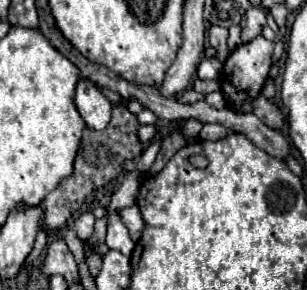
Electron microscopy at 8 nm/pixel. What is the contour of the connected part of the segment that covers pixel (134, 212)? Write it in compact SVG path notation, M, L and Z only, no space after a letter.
M136 205L126 207L126 209L122 209L122 211L120 211L120 215L122 215L124 225L126 225L126 227L128 227L128 231L130 231L130 239L136 243L136 241L140 239L142 229L144 229L144 221L142 221L142 215L140 215L138 207L136 207Z

